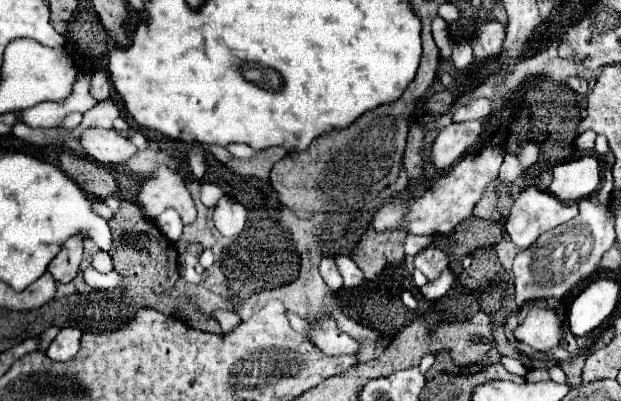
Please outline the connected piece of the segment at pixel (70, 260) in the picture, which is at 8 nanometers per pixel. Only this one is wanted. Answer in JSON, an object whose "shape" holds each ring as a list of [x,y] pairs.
{"shape":[[[75,234],[75,238],[69,238],[63,244],[61,252],[49,264],[47,270],[57,282],[71,282],[77,276],[77,270],[83,258],[83,242],[85,238],[81,234]]]}

